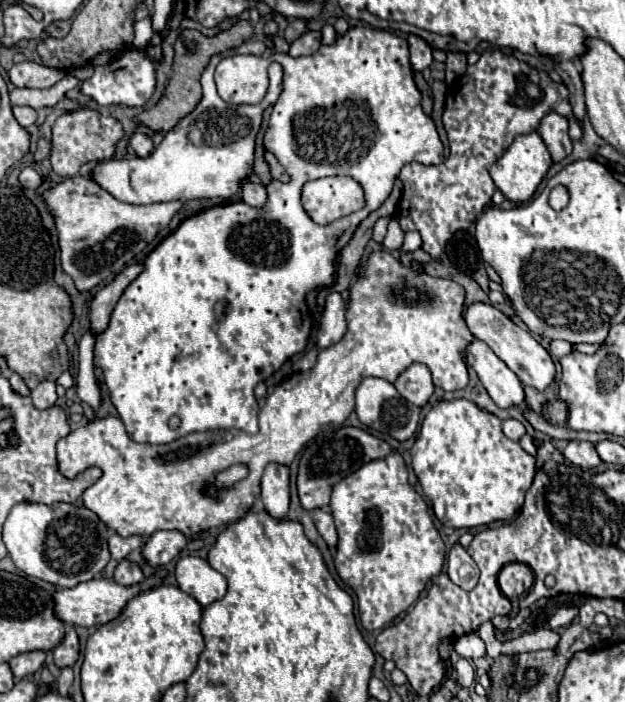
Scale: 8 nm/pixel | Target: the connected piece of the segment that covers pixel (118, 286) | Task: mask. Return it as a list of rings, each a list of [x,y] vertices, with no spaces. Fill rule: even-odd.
[[[133,264],[133,266],[127,266],[123,272],[119,272],[119,276],[115,276],[115,280],[107,286],[103,286],[93,302],[91,302],[91,334],[97,336],[101,334],[107,326],[109,326],[109,318],[111,318],[111,312],[117,304],[117,300],[121,298],[123,290],[137,278],[137,274],[143,270],[141,264]]]

